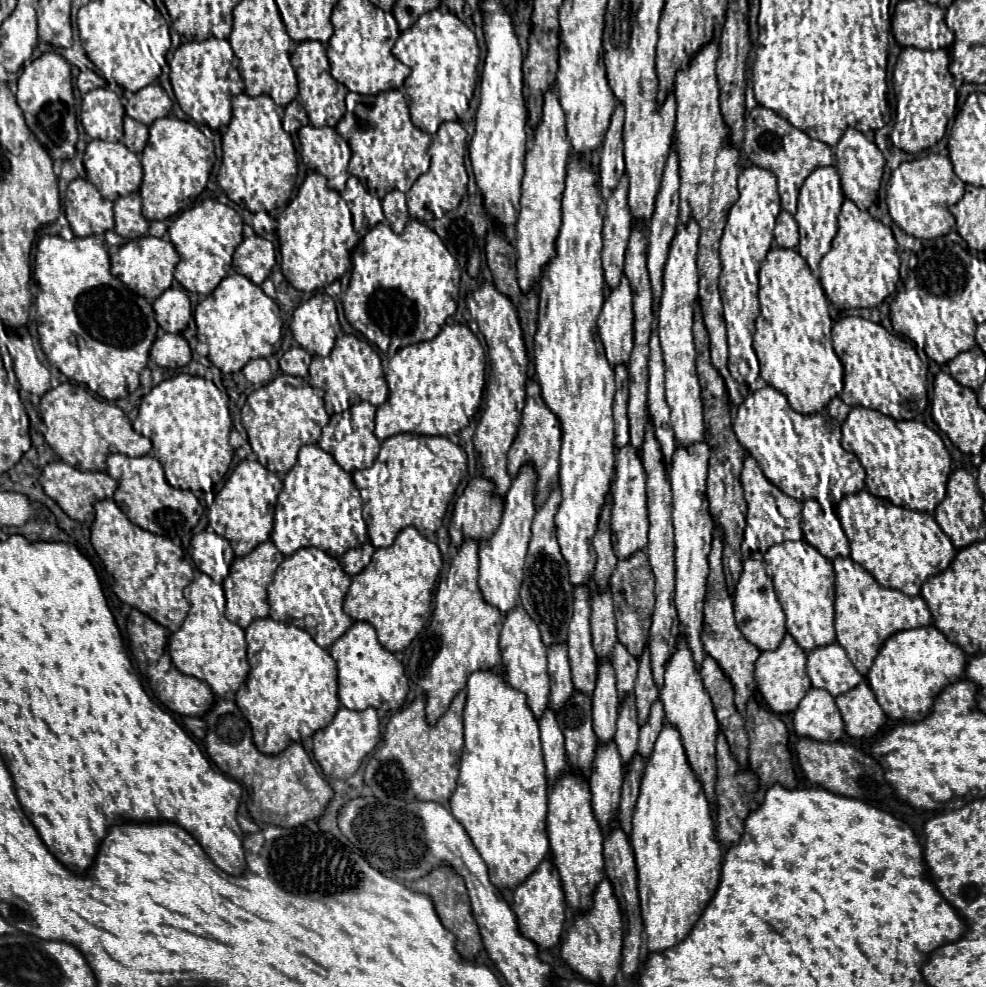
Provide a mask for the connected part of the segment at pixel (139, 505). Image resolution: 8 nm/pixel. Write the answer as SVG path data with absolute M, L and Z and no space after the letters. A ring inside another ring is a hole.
M114 453L108 457L106 465L108 465L106 473L118 481L114 501L134 525L138 525L150 533L168 537L174 543L180 543L180 539L198 525L198 521L204 513L200 501L190 491L174 489L172 485L168 485L166 477L164 477L164 469L156 457L144 455L144 457L132 459L132 457Z

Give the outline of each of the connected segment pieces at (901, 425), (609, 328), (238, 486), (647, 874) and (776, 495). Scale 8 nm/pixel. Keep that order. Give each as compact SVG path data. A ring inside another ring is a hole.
M852 407L850 415L842 423L842 447L860 459L866 471L866 489L874 497L922 513L934 513L936 505L942 503L952 473L950 453L940 435L924 423L896 421L874 409Z
M622 277L620 287L610 291L598 317L598 335L604 345L606 359L612 367L628 365L630 361L634 347L632 321L632 293L628 279Z
M240 461L208 509L209 525L220 537L226 537L232 543L232 549L238 557L244 557L258 545L270 541L274 505L280 491L282 479L276 473L262 467L258 461Z
M670 723L662 727L654 745L654 753L646 763L644 777L640 783L640 797L632 817L630 839L636 855L638 893L640 893L644 931L646 931L646 949L648 955L660 953L666 947L674 947L686 939L686 935L692 931L692 927L696 925L696 921L712 901L720 885L720 871L722 871L722 849L714 835L714 821L710 817L706 795L686 761L684 747L680 743L680 733Z
M746 457L744 469L740 475L740 483L744 489L744 499L748 503L748 513L746 513L746 531L744 531L744 541L742 541L742 557L744 559L756 559L762 561L766 551L772 545L784 543L784 541L800 541L804 537L802 525L800 525L800 503L788 495L784 495L778 487L774 487L764 473L760 471L758 463L752 457Z

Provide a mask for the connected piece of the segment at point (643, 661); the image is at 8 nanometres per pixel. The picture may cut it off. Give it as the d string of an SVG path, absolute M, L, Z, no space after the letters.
M648 649L642 653L640 657L640 669L638 669L638 679L634 685L634 695L636 695L636 711L638 711L638 725L646 725L648 715L650 715L650 707L652 703L658 699L660 691L654 685L652 679L652 671L650 671L650 653Z

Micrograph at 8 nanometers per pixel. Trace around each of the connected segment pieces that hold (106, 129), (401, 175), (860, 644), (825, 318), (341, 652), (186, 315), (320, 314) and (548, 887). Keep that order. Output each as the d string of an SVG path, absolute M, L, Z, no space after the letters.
M94 89L82 99L80 121L92 139L122 141L124 115L118 95L110 89Z
M392 89L378 95L348 93L344 123L348 125L348 145L352 149L348 171L350 175L358 177L368 187L368 193L376 195L378 199L392 189L406 193L412 183L428 171L428 147L432 143L432 135L412 125L408 103L400 91Z
M836 557L836 641L846 649L858 673L866 675L888 637L898 631L918 629L932 623L928 605L920 597L910 597L898 589L880 587L878 581L852 559Z
M772 247L760 267L760 317L756 319L754 351L760 361L760 377L804 415L822 413L842 391L842 363L822 323L830 323L830 315L820 281L798 251Z
M356 621L330 647L330 655L338 665L338 697L346 709L364 711L368 707L378 709L382 705L388 705L388 709L400 709L404 705L408 693L408 679L404 675L404 667L390 651L386 651L378 643L376 631L370 623Z
M166 289L154 301L156 321L166 333L182 333L192 319L190 299L180 289Z
M326 293L314 295L294 311L290 331L310 355L328 357L340 331L334 299Z
M544 859L538 869L514 891L514 901L512 901L512 911L518 919L520 933L534 941L540 951L552 949L560 943L560 935L564 931L564 921L566 921L566 905L564 905L564 891L560 885L558 871L550 863L550 859Z

